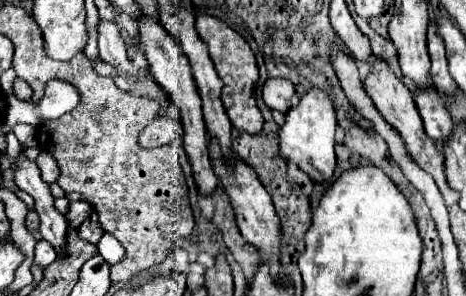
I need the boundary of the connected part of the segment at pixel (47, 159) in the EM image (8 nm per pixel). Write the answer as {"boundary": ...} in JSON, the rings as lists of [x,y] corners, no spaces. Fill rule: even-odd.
{"boundary":[[[42,151],[38,156],[37,166],[41,170],[41,178],[47,182],[47,184],[53,184],[57,178],[59,178],[59,168],[57,168],[57,162],[55,158],[47,151]]]}

